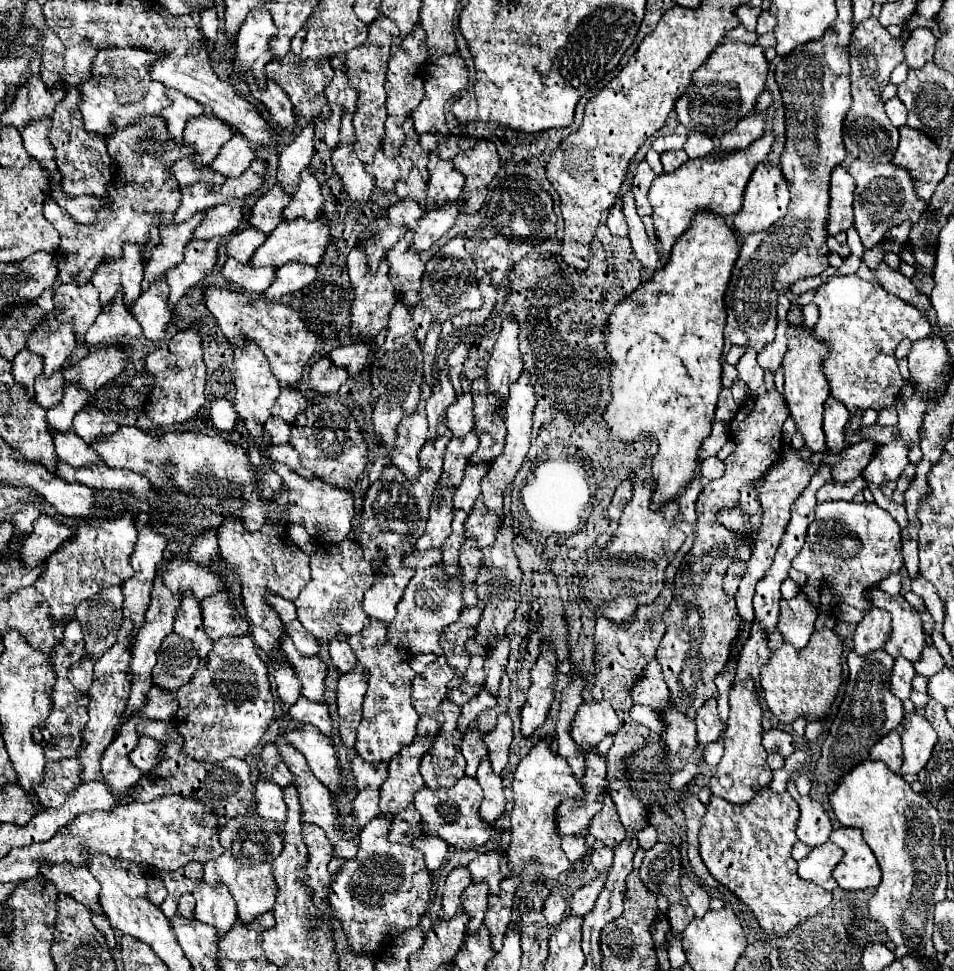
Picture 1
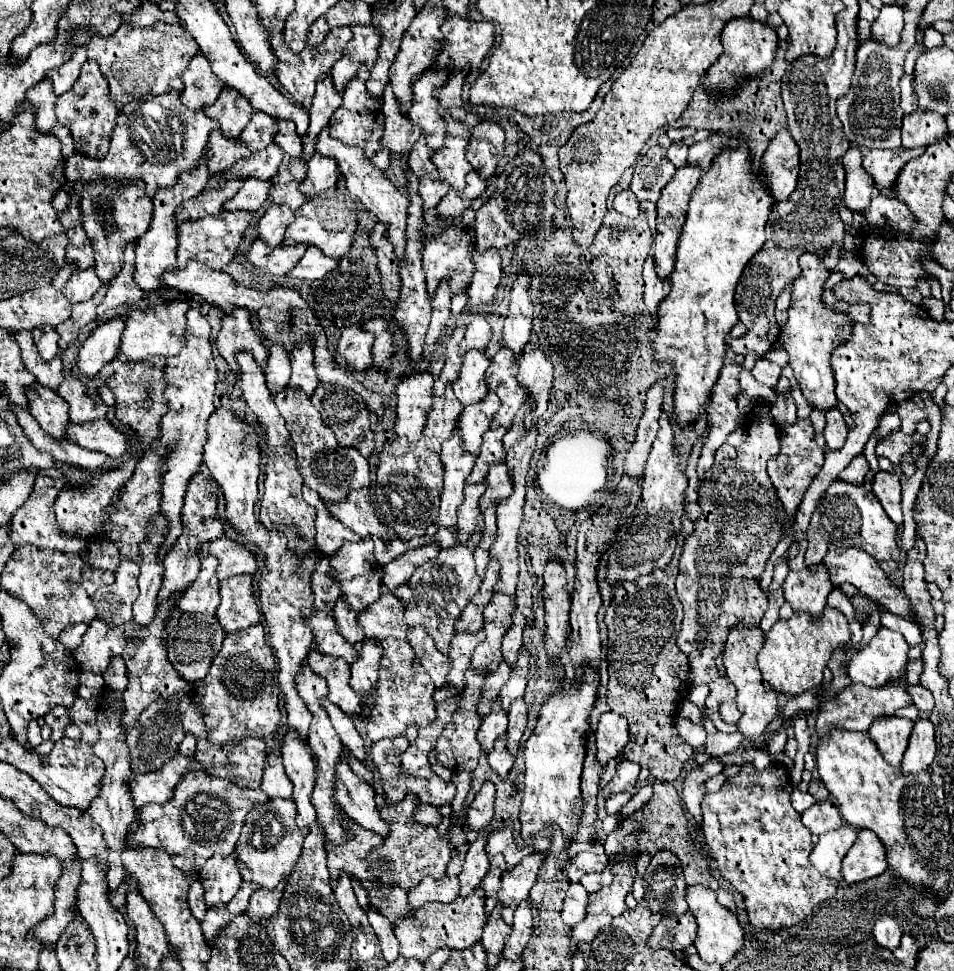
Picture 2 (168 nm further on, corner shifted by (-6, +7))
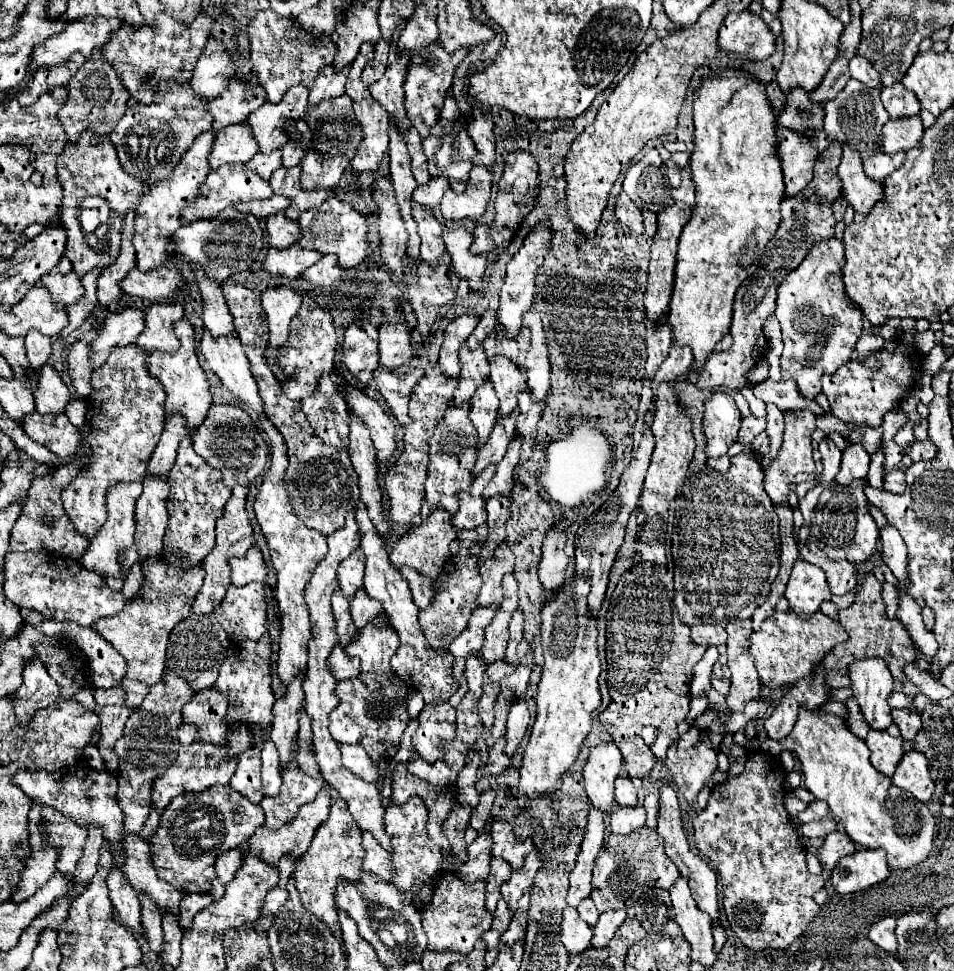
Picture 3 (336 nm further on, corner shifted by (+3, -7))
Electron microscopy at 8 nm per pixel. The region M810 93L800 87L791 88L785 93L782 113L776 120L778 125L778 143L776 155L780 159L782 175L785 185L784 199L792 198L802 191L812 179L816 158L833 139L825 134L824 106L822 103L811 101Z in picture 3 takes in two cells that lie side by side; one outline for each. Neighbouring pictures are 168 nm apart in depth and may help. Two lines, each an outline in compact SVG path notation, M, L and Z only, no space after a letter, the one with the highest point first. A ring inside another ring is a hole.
M800 87L791 88L785 93L782 113L776 120L781 128L796 131L814 140L813 134L824 128L824 106L811 101L810 93Z
M777 127L776 155L780 159L785 185L784 199L792 198L802 191L812 179L816 158L833 139L820 130L813 134L814 140L787 128Z

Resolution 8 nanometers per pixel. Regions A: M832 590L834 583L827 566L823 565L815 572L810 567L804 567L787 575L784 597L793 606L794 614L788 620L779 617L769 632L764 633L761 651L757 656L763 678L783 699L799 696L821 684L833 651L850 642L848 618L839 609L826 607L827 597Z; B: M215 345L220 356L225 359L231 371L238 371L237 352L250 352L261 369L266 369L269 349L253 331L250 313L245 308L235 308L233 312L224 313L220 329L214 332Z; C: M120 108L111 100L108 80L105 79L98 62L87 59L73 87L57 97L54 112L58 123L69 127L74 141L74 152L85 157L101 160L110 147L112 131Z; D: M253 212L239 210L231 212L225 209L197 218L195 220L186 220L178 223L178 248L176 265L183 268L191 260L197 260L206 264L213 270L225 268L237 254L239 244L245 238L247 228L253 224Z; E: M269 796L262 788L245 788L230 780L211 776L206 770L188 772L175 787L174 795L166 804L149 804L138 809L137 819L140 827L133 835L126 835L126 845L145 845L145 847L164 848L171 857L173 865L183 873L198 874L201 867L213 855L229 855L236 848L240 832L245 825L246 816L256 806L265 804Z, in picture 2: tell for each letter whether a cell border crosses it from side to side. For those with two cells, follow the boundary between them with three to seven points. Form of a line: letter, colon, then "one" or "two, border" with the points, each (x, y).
A: two, border (825, 606), (817, 616), (812, 616), (808, 612), (794, 613)
B: one
C: one
D: one
E: one

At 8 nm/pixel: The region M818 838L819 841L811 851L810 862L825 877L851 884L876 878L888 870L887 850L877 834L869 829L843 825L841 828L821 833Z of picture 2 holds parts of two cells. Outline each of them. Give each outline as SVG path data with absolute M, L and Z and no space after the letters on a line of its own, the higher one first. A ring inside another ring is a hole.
M850 825L818 835L819 841L810 854L810 862L818 872L835 881L842 881L842 861L857 838L858 829Z
M858 829L857 838L842 861L842 881L848 884L876 878L888 870L887 850L875 832Z

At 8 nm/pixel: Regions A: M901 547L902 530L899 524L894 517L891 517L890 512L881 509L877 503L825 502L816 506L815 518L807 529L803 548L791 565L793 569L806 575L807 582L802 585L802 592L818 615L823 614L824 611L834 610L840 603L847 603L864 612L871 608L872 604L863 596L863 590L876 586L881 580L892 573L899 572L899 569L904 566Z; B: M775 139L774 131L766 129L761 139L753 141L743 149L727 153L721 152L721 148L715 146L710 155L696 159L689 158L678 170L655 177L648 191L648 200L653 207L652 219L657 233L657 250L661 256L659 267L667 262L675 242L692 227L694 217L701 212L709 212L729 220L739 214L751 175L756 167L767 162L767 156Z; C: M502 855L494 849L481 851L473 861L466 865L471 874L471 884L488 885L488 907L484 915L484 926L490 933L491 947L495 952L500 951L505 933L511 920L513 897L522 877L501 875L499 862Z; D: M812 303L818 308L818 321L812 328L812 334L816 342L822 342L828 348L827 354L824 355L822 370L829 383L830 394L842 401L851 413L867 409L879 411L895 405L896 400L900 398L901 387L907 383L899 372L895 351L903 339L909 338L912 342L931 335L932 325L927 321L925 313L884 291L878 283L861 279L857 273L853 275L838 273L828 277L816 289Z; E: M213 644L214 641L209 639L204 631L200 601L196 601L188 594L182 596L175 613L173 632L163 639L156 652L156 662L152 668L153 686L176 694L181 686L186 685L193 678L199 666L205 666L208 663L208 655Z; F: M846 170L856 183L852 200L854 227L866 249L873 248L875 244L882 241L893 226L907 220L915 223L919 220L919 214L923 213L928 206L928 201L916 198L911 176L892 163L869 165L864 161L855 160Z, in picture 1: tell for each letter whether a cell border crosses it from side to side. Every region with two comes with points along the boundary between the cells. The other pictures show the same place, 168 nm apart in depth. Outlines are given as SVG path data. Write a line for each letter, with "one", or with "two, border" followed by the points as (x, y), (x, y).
A: one
B: one
C: two, border (505, 875), (499, 884), (499, 892), (488, 895)
D: one
E: two, border (172, 633), (175, 632), (183, 636), (190, 643), (201, 664)
F: one

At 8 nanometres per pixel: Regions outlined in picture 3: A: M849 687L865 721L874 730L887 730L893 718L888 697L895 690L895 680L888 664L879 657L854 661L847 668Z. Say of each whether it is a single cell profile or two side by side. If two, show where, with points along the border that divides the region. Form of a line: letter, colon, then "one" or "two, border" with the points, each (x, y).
A: one

